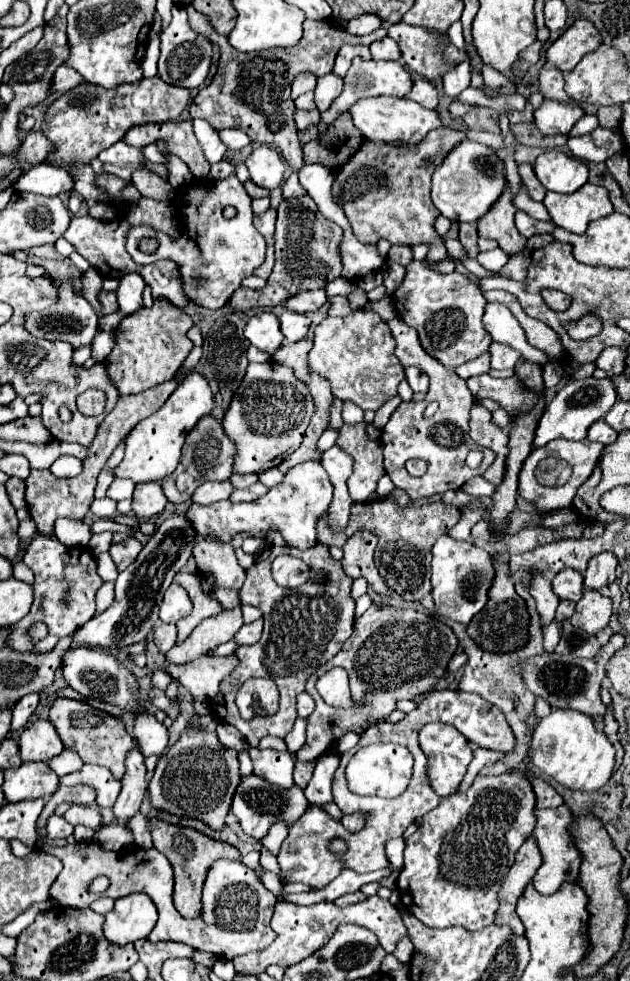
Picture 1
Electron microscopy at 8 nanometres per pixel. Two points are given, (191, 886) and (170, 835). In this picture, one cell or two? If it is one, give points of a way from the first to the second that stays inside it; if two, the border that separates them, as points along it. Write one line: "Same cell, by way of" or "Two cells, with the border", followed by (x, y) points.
Same cell, by way of (189, 886), (170, 851)

